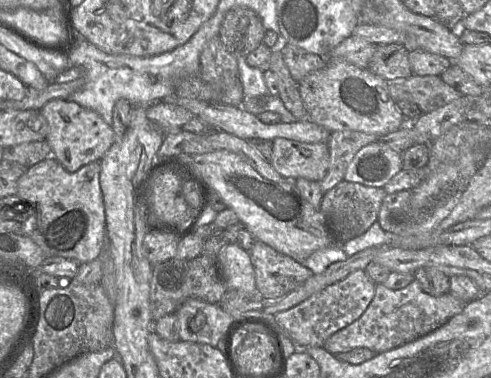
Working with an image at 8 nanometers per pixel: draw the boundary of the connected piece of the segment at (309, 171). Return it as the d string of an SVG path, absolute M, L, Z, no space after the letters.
M284 137L272 141L269 162L283 178L320 182L325 177L330 161L327 143L307 143Z

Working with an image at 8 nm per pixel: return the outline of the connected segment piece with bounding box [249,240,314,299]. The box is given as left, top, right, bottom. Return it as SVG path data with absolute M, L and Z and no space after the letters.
M255 240L249 251L258 294L276 299L290 293L312 275L312 271L293 258Z

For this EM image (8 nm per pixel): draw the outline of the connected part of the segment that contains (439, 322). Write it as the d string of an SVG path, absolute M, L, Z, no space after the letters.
M416 279L399 290L389 289L383 283L379 283L376 285L371 303L361 317L331 335L323 348L333 355L355 348L368 348L375 353L382 353L439 328L450 318L461 313L466 304L450 292L441 296L429 295Z

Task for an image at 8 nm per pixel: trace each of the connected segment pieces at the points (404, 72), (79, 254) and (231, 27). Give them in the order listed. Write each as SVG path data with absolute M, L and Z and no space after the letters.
M401 43L377 45L368 69L387 81L395 81L412 75L409 51Z
M51 155L28 168L18 179L16 195L33 206L33 213L21 223L23 233L41 248L45 256L64 257L83 264L95 260L100 255L106 237L105 208L99 182L100 171L100 162L94 161L82 166L76 172L68 172Z
M237 6L226 12L219 37L236 58L246 57L263 42L265 31L262 20L255 11Z

